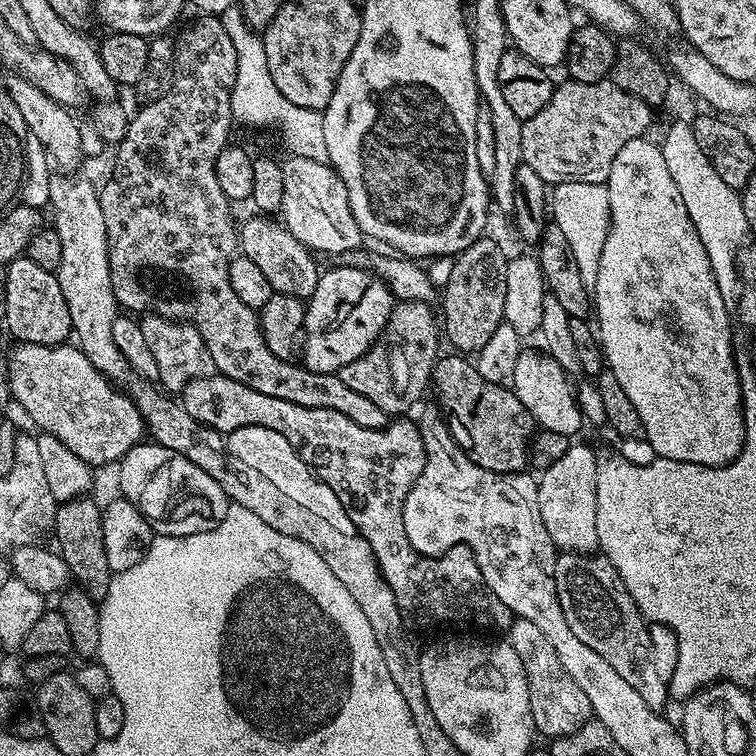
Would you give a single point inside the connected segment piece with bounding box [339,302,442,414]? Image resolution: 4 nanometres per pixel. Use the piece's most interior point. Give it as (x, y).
(394, 374)

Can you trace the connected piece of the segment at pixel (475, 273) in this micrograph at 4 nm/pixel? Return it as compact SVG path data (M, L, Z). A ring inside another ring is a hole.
M481 238L475 240L466 250L462 250L451 261L452 269L448 272L448 281L444 284L444 320L442 316L442 332L453 344L455 351L460 354L475 354L490 342L490 334L498 330L500 324L505 323L503 311L506 299L506 268L510 259L509 253L500 249L496 240Z

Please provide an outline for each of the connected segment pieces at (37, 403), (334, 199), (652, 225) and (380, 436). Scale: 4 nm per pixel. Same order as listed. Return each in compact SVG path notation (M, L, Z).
M65 342L50 346L17 343L15 347L8 360L8 385L12 391L12 400L20 403L21 410L37 424L40 432L54 434L54 438L74 450L82 462L91 464L96 470L100 470L103 464L115 465L145 439L144 419L138 406L134 406L127 392L94 370L94 366L90 366L90 358L86 358L78 346Z
M289 155L281 163L280 169L283 193L279 215L290 234L294 234L298 242L316 254L325 252L328 256L340 258L345 252L357 251L361 247L362 233L358 222L354 222L346 186L332 165L316 162L312 158Z
M639 136L639 137L638 137L638 138L634 138L634 139L633 139L633 140L631 140L631 141L630 141L630 142L626 142L626 146L622 146L622 150L618 150L618 158L614 158L614 162L613 162L613 163L612 163L612 165L611 165L611 166L610 166L610 174L609 174L609 175L608 175L608 179L607 179L607 181L606 181L606 183L607 183L607 186L608 186L608 201L609 201L609 202L610 202L610 214L609 214L609 215L608 215L608 233L607 233L607 234L606 234L606 242L605 242L605 243L604 243L604 245L603 245L603 246L602 246L602 254L601 254L601 255L600 255L600 261L599 261L599 262L598 262L598 274L597 274L597 275L596 275L596 286L595 286L595 289L594 289L594 316L595 316L595 312L596 312L596 320L595 320L595 319L594 319L594 324L595 324L595 327L596 327L596 328L597 328L597 329L598 329L598 335L599 335L599 338L600 338L600 348L601 348L601 349L602 349L602 351L603 351L603 352L604 352L604 363L605 363L605 365L606 365L606 368L607 368L607 371L610 371L610 372L612 372L612 373L613 373L613 374L614 374L614 378L618 378L618 383L620 383L620 384L621 384L621 385L622 385L622 390L626 390L626 394L627 394L627 396L628 396L628 397L629 397L629 398L630 398L630 403L631 403L631 404L632 404L632 405L633 405L633 406L635 406L635 407L636 407L636 409L637 409L637 410L638 410L638 415L639 415L639 416L641 416L641 418L642 418L642 426L643 426L643 427L644 427L644 440L645 440L645 441L646 441L646 444L649 444L649 446L650 446L650 447L652 447L652 448L653 448L653 450L654 450L654 451L656 451L656 452L653 452L653 453L655 453L655 455L656 455L656 456L657 456L657 457L659 457L659 459L662 459L662 460L673 460L673 461L674 461L674 462L690 462L690 463L691 463L691 464L697 464L697 465L698 465L698 466L710 466L710 467L711 467L711 468L717 468L717 467L718 467L718 466L722 466L722 465L723 465L723 464L728 464L728 463L729 463L729 462L731 462L731 460L733 460L733 458L735 458L735 456L737 456L737 454L739 454L739 452L740 452L740 450L741 450L741 448L742 448L742 446L743 446L743 445L744 445L744 409L743 409L743 407L742 407L742 405L741 405L741 403L740 403L740 369L739 369L739 367L738 367L738 356L735 356L735 354L734 354L734 353L732 353L732 324L733 324L733 328L734 328L734 322L733 322L733 319L732 319L732 322L731 322L731 320L730 320L730 319L729 319L729 318L728 318L728 312L729 312L729 316L730 316L730 310L729 310L729 307L728 307L728 310L727 310L727 308L726 308L726 307L725 307L725 306L724 306L724 304L726 304L726 298L725 298L725 297L724 297L724 296L723 296L723 295L721 295L721 293L720 293L720 291L719 291L719 290L718 290L718 282L717 282L717 281L716 281L716 279L715 279L715 278L714 278L714 270L713 270L713 269L712 269L712 267L711 267L711 266L710 266L710 258L709 258L709 257L708 257L708 255L707 255L707 254L706 254L706 246L702 246L702 238L698 238L698 230L694 230L694 226L693 226L693 225L692 225L692 223L691 223L691 222L690 222L690 214L689 214L689 213L688 213L688 211L687 211L687 210L686 210L686 206L685 206L685 205L684 205L684 203L683 203L683 202L682 202L682 194L678 194L678 186L674 186L674 178L670 178L670 169L669 169L669 168L668 168L668 167L666 167L666 158L665 158L665 157L664 157L664 149L663 149L663 147L661 147L661 145L660 145L660 144L659 144L659 143L657 143L657 141L656 141L656 144L655 144L655 142L654 142L654 141L652 141L652 140L648 140L648 139L649 139L649 138L645 138L645 137L644 137L644 136Z
M222 375L207 376L206 378L198 378L194 382L190 382L183 390L182 403L186 414L190 414L190 418L194 418L199 424L205 424L206 427L212 428L215 432L227 434L238 427L242 426L262 426L267 429L276 430L283 437L290 440L291 446L301 455L302 459L312 468L320 480L330 486L335 494L338 494L338 499L346 508L346 514L353 520L357 533L366 538L366 542L370 542L370 546L376 555L376 561L381 568L382 575L385 576L388 588L394 590L394 598L398 602L398 610L400 611L400 619L405 625L416 628L432 628L435 624L457 624L457 629L472 630L468 628L477 628L477 633L488 634L484 632L500 632L507 633L509 626L512 625L512 611L502 603L497 596L493 596L492 591L486 586L486 582L482 578L482 570L478 566L478 562L474 558L474 554L465 544L454 546L450 550L446 550L441 556L423 556L418 554L418 550L414 550L414 546L410 546L410 538L406 538L406 526L402 522L402 510L406 502L406 494L410 494L410 490L414 486L414 482L422 474L424 469L424 459L426 458L426 450L422 446L422 436L419 427L415 423L412 424L408 418L393 419L386 427L378 430L366 430L362 426L358 426L358 422L350 422L350 418L346 418L346 414L338 414L338 410L314 410L310 406L294 406L294 402L282 402L282 398L270 398L270 394L262 394L258 390L250 390L250 386L242 386L242 382L234 382L230 378Z

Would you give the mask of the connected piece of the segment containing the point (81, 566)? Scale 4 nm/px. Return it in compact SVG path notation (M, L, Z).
M87 495L63 501L56 509L52 532L56 536L55 547L66 562L73 581L91 600L102 602L114 573L110 570L110 562L106 562L106 538L102 534L104 514L101 505L96 505L92 499Z

